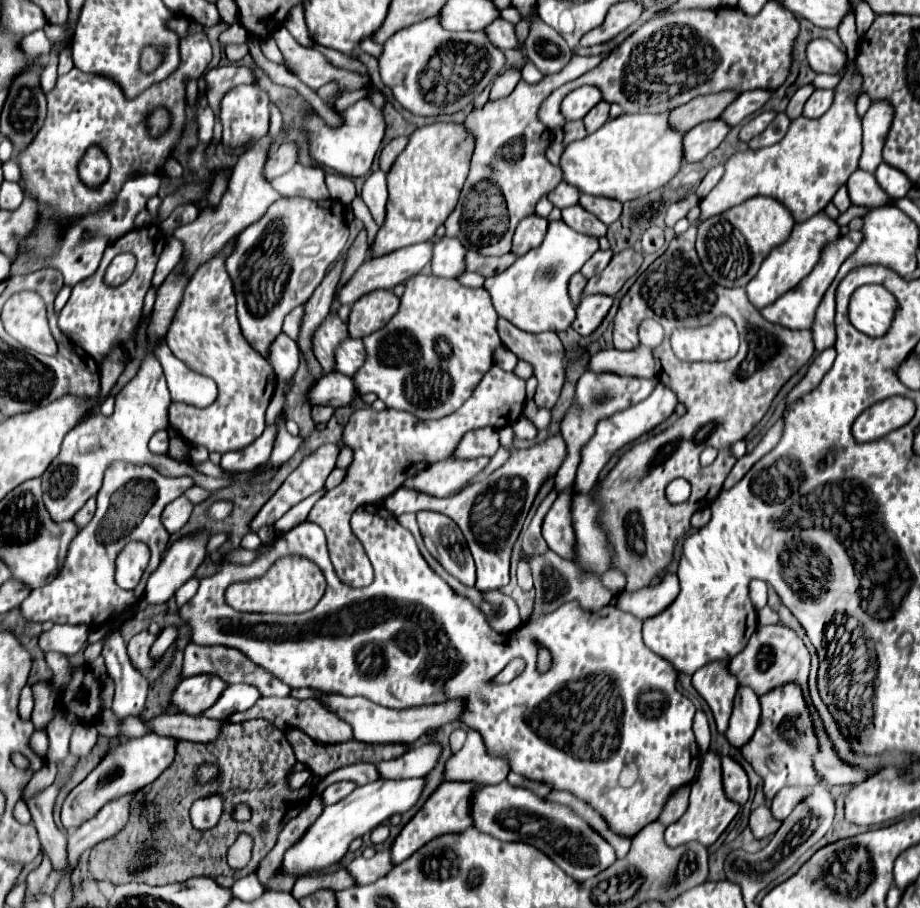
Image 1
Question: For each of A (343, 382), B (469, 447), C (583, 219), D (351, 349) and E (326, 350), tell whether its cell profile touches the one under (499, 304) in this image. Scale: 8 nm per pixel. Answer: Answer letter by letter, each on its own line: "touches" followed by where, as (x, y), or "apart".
A: apart
B: apart
C: touches (578, 231)
D: apart
E: apart

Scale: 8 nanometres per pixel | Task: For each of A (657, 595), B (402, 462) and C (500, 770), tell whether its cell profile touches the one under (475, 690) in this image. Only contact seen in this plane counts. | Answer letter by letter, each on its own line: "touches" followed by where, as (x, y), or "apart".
A: touches (627, 612)
B: touches (359, 543)
C: touches (486, 749)

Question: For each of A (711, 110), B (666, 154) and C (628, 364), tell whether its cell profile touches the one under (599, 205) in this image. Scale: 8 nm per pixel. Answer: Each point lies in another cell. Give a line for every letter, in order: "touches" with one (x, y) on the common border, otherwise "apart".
A: apart
B: touches (602, 196)
C: apart

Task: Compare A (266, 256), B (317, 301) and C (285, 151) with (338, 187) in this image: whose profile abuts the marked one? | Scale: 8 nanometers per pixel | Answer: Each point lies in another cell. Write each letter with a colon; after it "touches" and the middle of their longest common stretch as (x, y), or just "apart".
A: touches (338, 201)
B: apart
C: apart

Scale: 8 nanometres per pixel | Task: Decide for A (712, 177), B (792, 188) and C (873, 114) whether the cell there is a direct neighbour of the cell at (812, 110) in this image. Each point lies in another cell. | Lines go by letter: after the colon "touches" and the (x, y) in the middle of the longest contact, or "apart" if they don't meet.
A: apart
B: touches (825, 112)
C: apart

